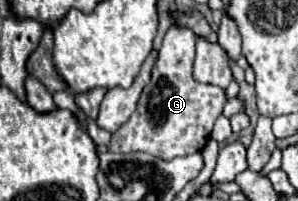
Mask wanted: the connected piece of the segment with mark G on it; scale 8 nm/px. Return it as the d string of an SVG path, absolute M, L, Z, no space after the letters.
M176 24L168 28L158 52L158 62L152 70L152 80L142 90L136 112L112 134L112 152L142 150L156 158L172 160L200 152L206 146L214 122L224 110L226 92L214 84L200 84L192 78L196 40L198 36L190 28L178 28Z

